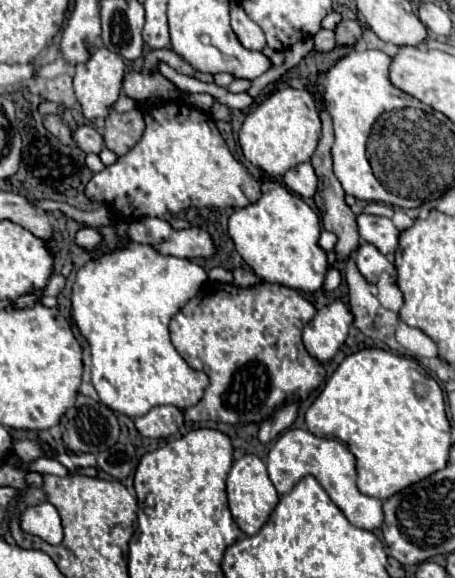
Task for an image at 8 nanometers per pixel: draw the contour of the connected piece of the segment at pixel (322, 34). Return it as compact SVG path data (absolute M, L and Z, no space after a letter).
M321 29L315 37L313 37L313 41L315 41L315 51L319 51L319 53L329 53L329 51L333 51L335 49L335 33L333 31L325 31L325 29Z

